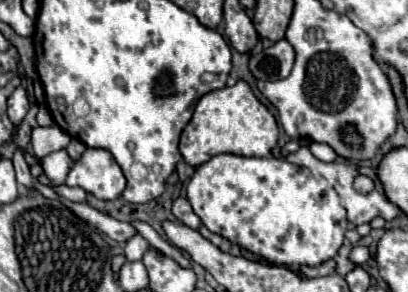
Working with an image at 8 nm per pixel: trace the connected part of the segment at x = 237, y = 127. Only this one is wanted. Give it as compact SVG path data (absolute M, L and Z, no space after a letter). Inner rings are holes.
M242 80L234 86L226 86L220 90L214 90L206 96L202 96L194 108L194 116L190 124L184 128L182 138L180 138L180 154L186 164L198 168L206 160L210 160L216 154L238 154L238 156L268 156L270 150L278 144L278 124L276 118L270 114L270 110L252 94L250 86Z

